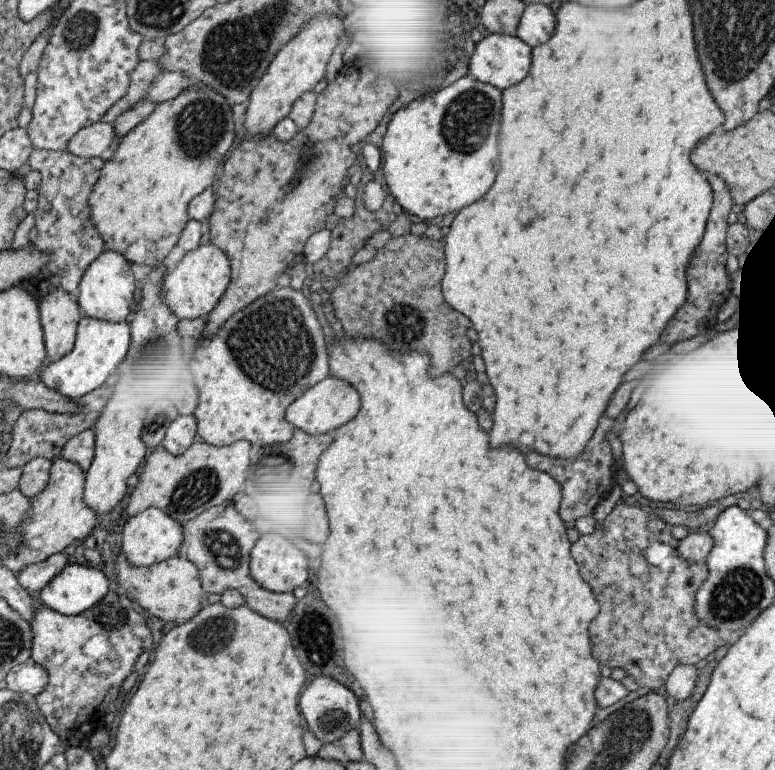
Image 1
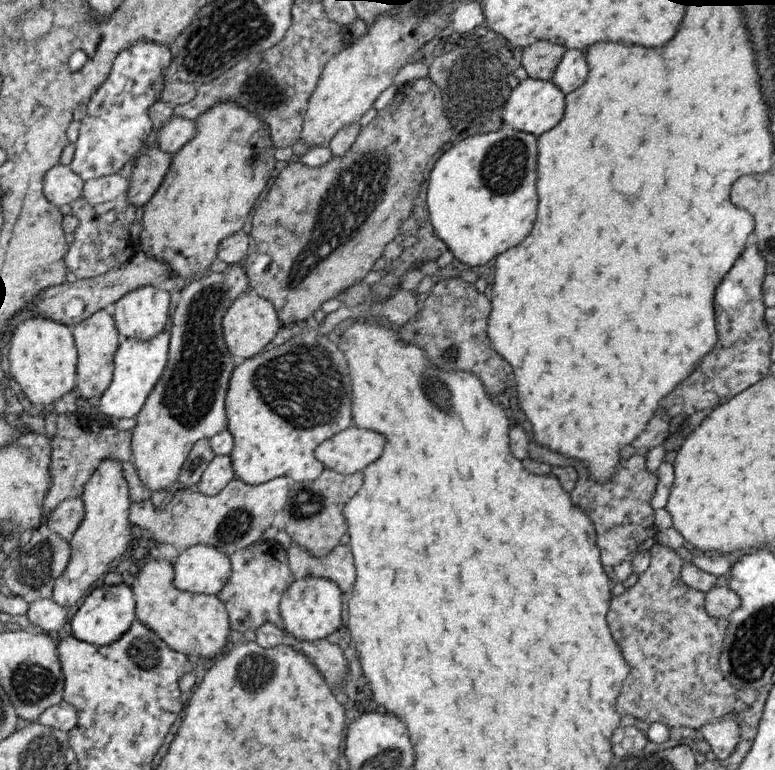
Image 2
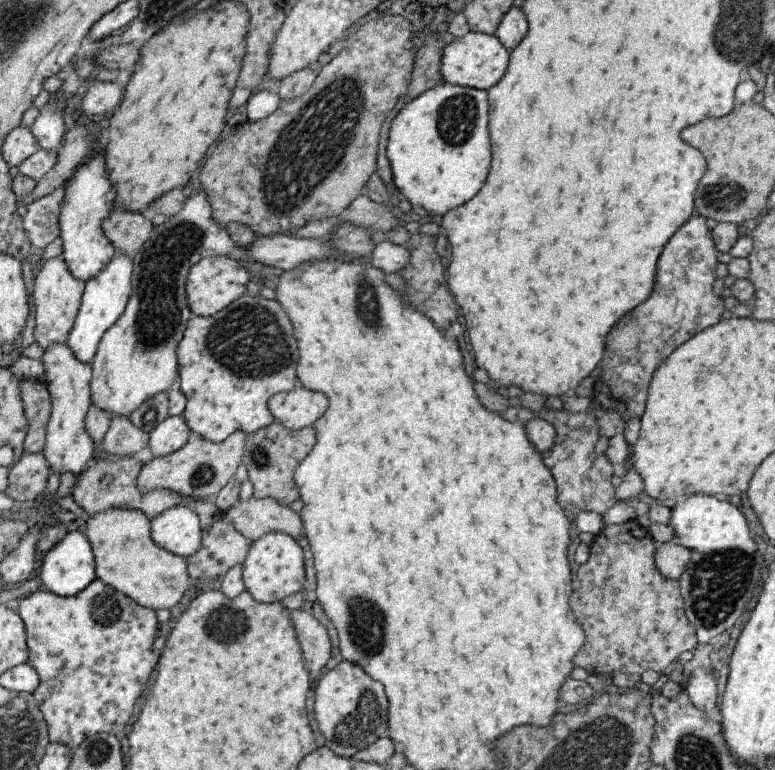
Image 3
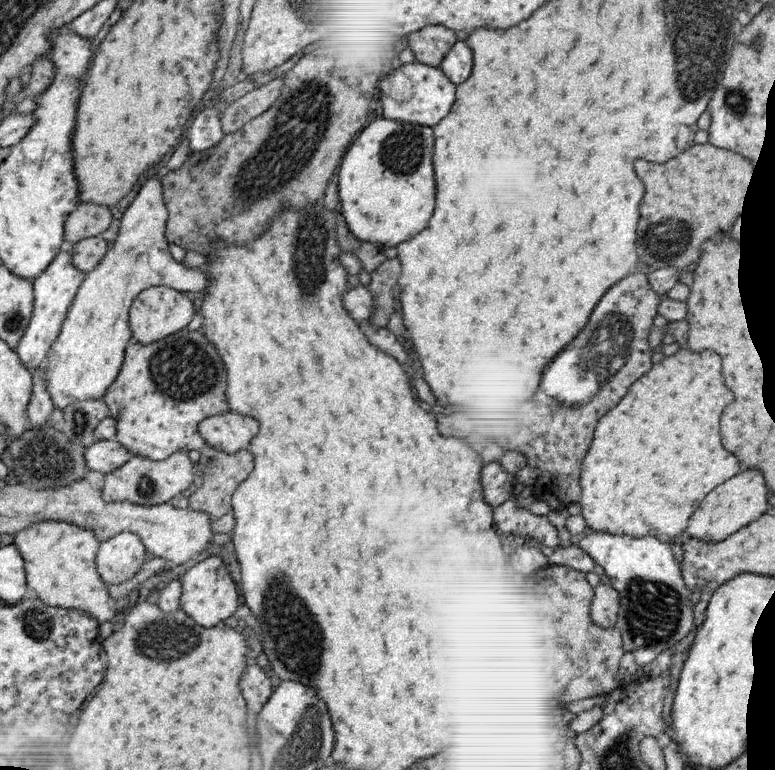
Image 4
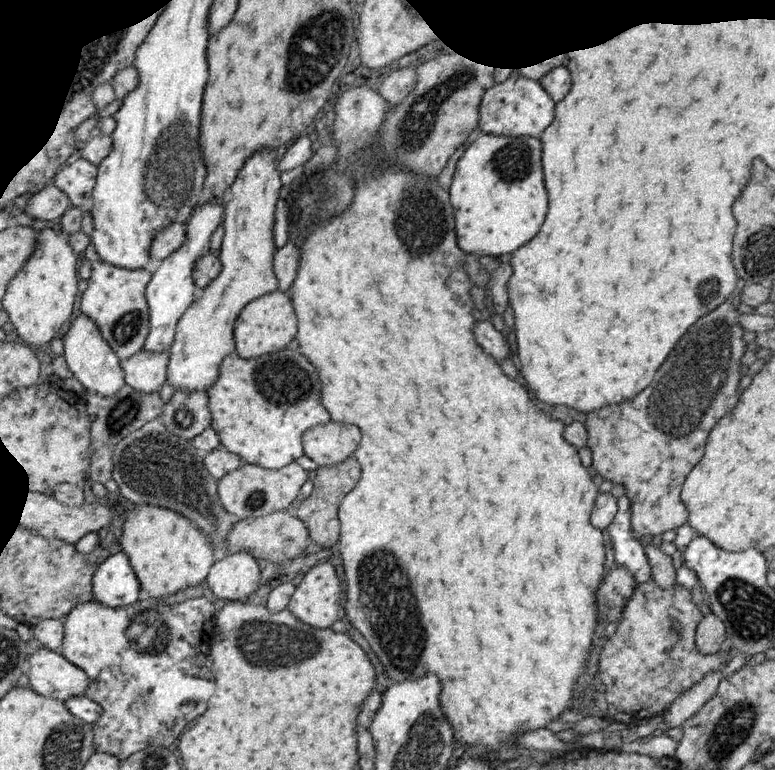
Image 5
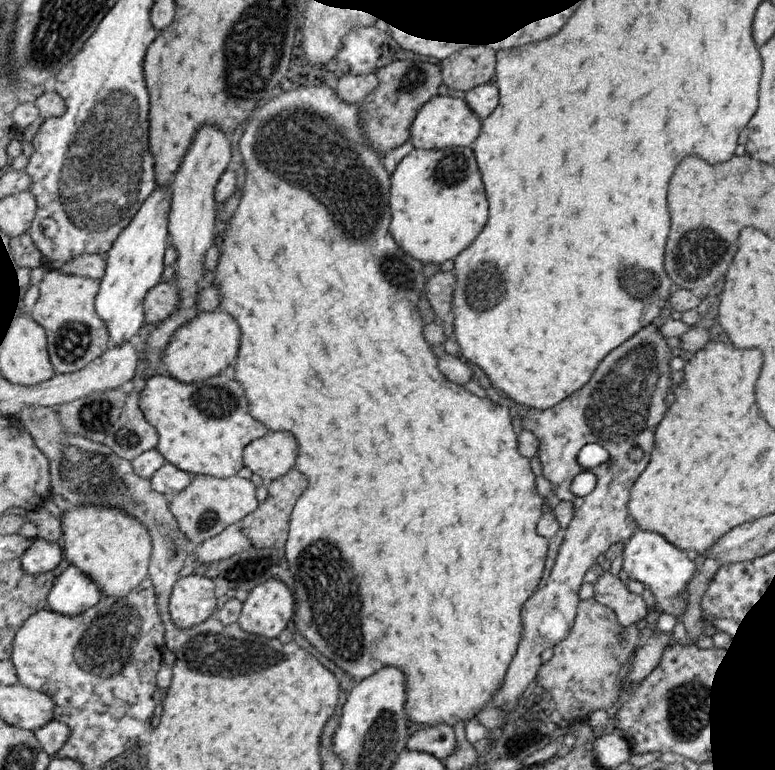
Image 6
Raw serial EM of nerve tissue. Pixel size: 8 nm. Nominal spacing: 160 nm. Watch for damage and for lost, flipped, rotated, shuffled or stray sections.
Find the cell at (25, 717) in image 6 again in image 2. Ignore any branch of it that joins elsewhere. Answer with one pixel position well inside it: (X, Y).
(25, 663)

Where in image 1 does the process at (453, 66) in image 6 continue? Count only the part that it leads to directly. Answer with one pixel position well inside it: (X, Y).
(500, 15)

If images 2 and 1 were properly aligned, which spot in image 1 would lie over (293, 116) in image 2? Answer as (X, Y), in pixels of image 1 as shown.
(247, 74)

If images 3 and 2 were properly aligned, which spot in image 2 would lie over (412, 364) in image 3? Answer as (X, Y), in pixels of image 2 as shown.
(453, 409)

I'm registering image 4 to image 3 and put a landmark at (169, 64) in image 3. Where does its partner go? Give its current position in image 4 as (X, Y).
(122, 86)

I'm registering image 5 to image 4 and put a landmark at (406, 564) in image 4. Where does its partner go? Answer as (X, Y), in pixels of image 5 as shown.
(510, 578)

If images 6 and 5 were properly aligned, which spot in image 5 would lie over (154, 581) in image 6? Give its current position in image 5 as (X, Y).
(209, 560)

